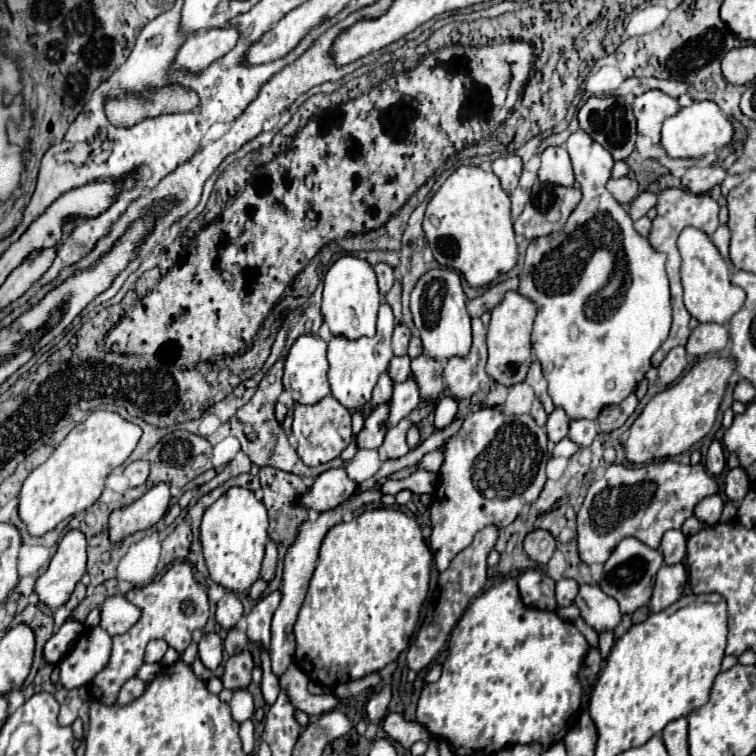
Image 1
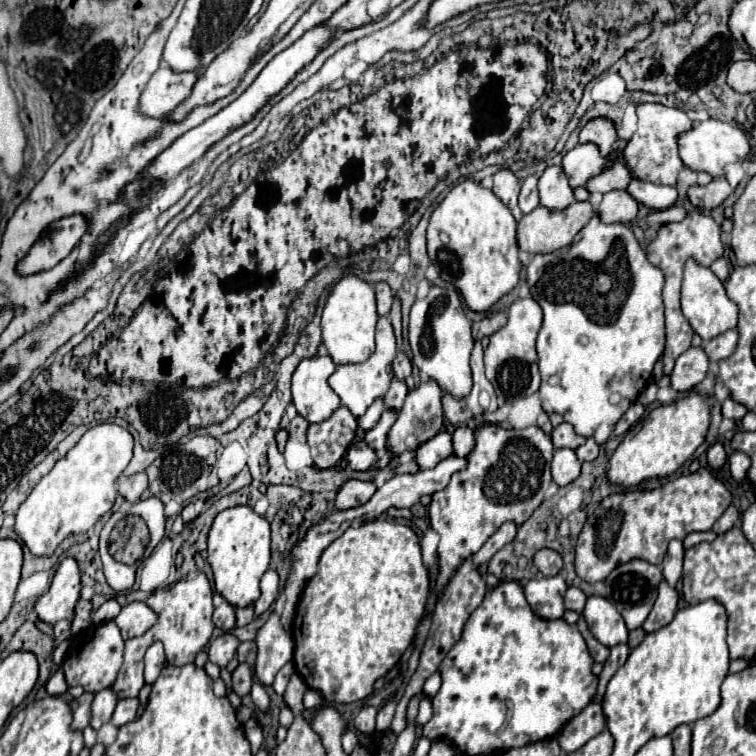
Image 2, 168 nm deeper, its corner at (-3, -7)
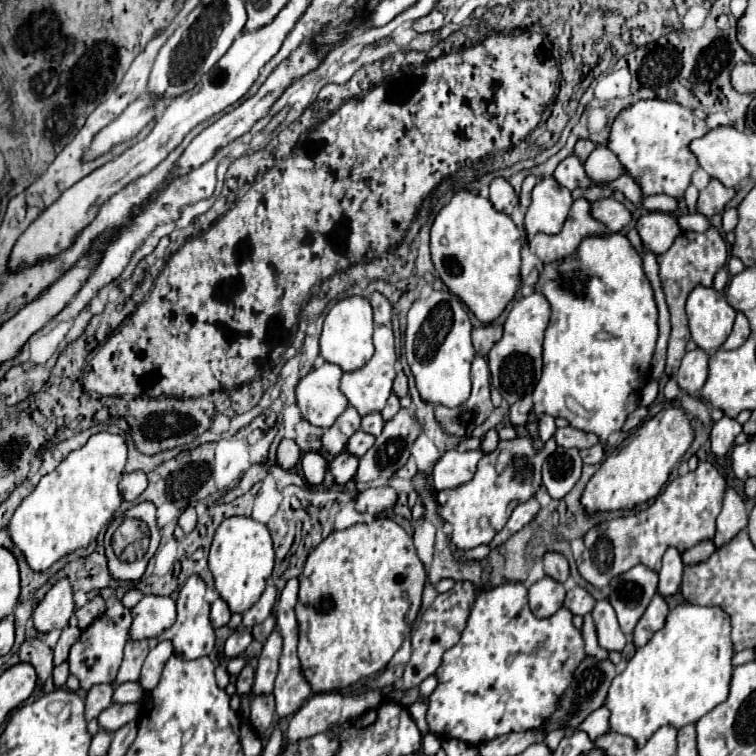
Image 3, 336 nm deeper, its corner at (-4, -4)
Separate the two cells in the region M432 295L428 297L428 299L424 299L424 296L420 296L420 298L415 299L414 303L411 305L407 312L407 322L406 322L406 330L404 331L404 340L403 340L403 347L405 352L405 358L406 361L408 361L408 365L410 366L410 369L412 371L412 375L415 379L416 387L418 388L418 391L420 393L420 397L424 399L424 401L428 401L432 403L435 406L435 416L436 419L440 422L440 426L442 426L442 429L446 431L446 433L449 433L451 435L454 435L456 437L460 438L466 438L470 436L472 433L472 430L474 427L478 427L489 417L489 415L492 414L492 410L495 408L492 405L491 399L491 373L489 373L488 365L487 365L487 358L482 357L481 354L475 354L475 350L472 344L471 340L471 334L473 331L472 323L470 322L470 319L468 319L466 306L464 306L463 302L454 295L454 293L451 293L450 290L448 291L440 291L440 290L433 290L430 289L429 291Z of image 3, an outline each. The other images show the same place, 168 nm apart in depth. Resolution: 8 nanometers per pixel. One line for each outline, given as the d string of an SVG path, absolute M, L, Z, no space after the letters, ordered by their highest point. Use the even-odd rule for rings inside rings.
M430 289L432 295L428 299L424 296L415 299L407 312L406 330L404 331L403 347L406 361L412 371L420 397L435 405L459 407L471 395L471 363L475 357L475 350L471 340L472 323L468 319L466 306L463 302L448 291Z
M475 354L471 363L471 395L459 407L435 405L435 416L442 429L460 438L470 436L474 427L478 427L492 414L495 408L491 399L491 373L487 358Z

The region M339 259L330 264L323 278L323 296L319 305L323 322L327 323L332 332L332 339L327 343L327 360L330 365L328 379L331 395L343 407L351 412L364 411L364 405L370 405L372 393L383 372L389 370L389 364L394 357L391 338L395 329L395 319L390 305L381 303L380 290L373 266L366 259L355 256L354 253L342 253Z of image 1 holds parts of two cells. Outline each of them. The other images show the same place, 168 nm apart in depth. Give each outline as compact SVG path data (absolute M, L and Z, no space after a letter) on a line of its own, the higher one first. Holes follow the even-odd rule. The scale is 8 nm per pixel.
M342 253L339 259L330 264L323 278L323 296L319 305L323 322L335 336L358 339L373 337L377 330L377 315L380 308L380 290L373 266L366 259L354 253Z
M386 302L380 304L377 315L377 330L373 337L362 336L350 340L348 337L335 336L327 343L327 360L330 365L328 379L331 395L343 407L351 412L364 411L364 405L370 405L372 393L378 379L383 372L389 370L389 364L394 357L391 347L391 338L395 329L395 319L390 305Z

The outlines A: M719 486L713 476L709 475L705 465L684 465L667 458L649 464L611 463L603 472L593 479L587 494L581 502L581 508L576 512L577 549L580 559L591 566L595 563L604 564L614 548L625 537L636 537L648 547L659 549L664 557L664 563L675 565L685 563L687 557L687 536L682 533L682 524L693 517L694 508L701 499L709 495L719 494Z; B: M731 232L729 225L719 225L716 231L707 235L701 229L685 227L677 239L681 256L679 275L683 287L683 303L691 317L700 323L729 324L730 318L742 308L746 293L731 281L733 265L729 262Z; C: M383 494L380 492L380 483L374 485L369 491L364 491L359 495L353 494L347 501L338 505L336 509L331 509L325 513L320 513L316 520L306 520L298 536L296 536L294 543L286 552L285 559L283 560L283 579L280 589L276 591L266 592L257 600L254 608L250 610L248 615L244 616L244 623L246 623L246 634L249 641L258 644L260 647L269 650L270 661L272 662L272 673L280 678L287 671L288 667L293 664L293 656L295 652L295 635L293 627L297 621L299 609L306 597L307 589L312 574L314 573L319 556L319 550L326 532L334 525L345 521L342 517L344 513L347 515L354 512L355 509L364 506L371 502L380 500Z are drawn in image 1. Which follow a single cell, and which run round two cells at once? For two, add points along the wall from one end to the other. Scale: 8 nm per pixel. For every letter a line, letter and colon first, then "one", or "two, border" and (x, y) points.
A: two, border (680, 530), (669, 529), (661, 537), (659, 548)
B: two, border (711, 236), (710, 240), (713, 245), (728, 260)
C: two, border (281, 588), (281, 598), (270, 621), (268, 648)

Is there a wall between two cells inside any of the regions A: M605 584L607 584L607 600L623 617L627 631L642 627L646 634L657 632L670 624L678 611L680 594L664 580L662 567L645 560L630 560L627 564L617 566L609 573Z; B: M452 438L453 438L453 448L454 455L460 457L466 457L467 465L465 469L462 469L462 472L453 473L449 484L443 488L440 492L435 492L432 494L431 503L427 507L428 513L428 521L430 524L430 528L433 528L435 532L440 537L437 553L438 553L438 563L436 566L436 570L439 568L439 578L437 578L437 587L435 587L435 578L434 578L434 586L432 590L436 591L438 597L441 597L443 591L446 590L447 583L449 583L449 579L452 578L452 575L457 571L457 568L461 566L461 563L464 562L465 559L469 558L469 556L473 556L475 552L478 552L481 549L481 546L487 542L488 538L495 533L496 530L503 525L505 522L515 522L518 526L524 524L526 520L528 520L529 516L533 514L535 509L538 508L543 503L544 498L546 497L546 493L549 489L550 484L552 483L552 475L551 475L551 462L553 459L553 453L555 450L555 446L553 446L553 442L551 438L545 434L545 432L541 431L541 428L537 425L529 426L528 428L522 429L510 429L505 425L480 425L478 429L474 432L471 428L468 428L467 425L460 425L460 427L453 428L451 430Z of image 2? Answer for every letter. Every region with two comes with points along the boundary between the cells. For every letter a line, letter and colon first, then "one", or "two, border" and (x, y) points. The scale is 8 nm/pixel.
A: two, border (663, 578), (658, 583), (657, 595), (650, 611), (641, 624), (642, 626)
B: two, border (474, 432), (475, 443), (466, 457)

